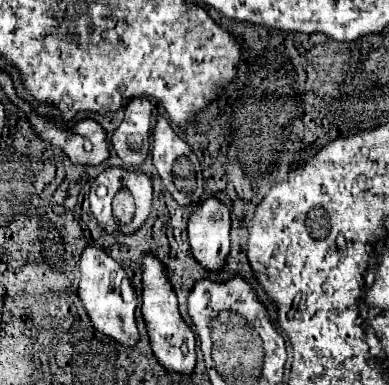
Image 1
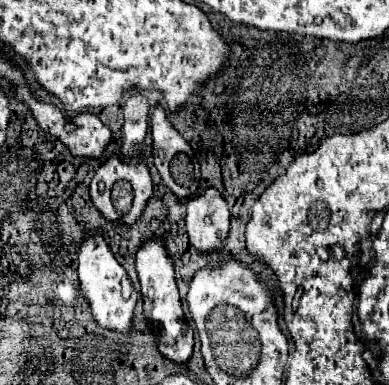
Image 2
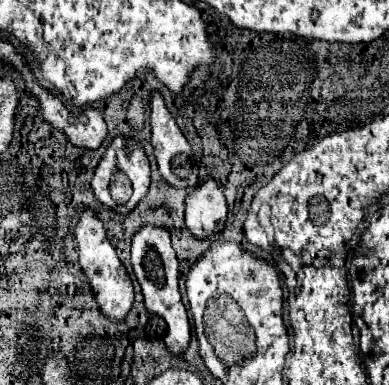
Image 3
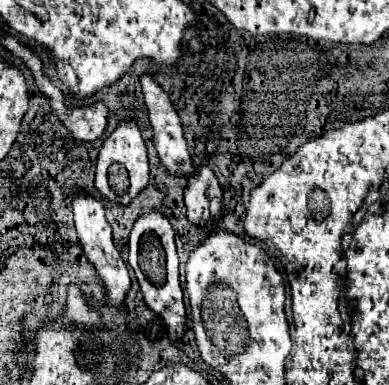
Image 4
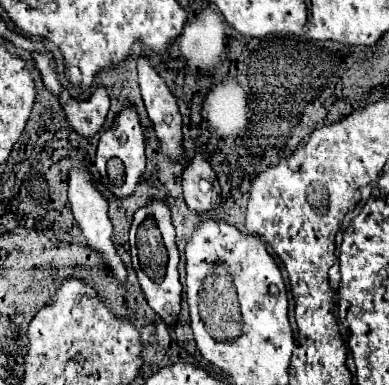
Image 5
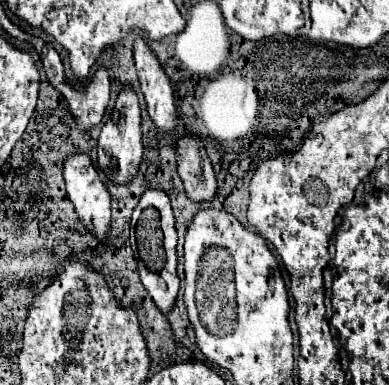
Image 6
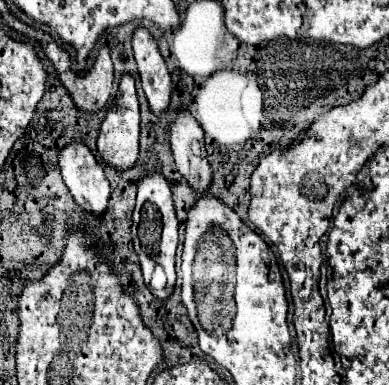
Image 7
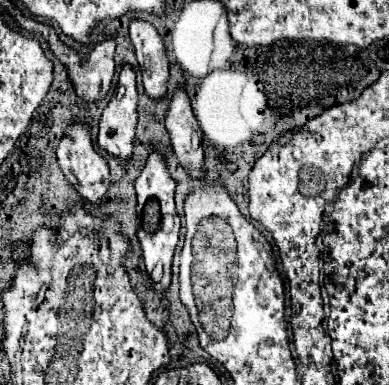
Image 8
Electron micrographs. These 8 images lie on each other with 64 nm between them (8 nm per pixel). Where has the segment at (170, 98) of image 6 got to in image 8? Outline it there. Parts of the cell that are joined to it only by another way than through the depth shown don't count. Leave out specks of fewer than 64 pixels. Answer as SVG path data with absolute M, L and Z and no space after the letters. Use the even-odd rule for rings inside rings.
M132 20L130 40L136 50L136 58L142 70L144 90L152 100L162 100L166 96L168 82L168 60L164 54L164 42L150 22Z

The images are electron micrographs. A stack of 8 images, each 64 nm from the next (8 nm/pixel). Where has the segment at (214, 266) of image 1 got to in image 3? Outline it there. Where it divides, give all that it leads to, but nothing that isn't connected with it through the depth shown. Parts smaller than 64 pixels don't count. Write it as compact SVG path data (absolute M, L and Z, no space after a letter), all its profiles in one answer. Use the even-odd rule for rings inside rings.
M208 178L186 198L186 228L196 238L208 238L226 226L228 206L218 184Z

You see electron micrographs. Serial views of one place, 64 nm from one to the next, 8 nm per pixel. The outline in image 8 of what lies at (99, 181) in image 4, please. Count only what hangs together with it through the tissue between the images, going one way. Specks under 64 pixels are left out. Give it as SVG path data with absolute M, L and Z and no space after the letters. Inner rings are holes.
M124 66L118 78L118 94L112 96L112 102L104 108L100 118L98 146L122 160L128 160L134 150L136 140L136 122L138 122L138 94L136 78L130 66Z

